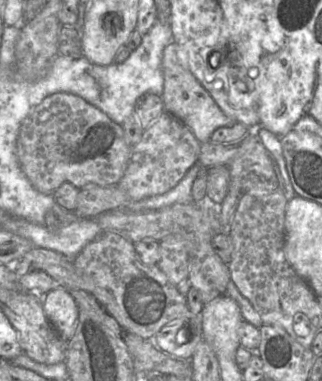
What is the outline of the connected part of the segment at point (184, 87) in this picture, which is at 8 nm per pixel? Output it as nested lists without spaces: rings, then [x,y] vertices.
[[[172,42],[163,50],[162,71],[164,77],[163,104],[164,111],[182,121],[200,143],[210,141],[212,133],[219,127],[233,125],[231,118],[226,116],[208,91],[195,76],[184,67],[177,56],[177,44]]]

